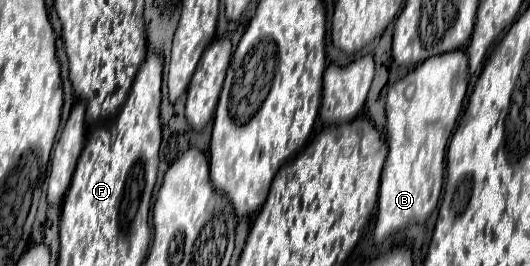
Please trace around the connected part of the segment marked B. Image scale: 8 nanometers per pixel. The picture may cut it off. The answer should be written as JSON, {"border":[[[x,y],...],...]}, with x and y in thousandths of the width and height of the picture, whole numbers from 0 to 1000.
{"border":[[[872,188],[819,207],[732,335],[728,538],[732,590],[721,643],[706,906],[717,921],[732,883],[774,831],[800,838],[823,786],[838,688],[838,590],[845,523],[872,417],[883,327],[883,214]]]}

